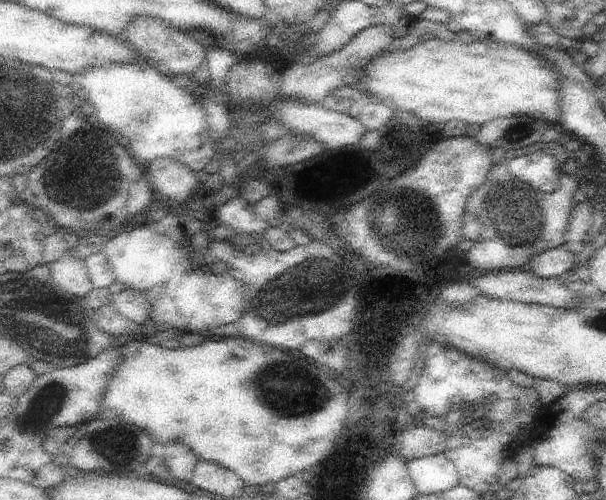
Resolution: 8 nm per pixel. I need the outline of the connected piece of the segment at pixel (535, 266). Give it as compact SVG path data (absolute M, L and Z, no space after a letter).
M564 245L545 250L526 263L524 270L532 271L542 278L561 278L570 273L572 265L576 264L574 256Z

